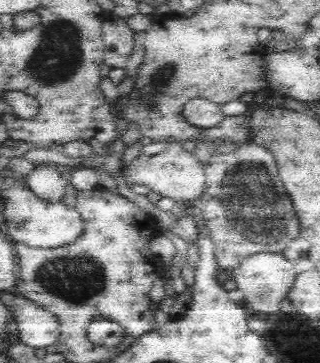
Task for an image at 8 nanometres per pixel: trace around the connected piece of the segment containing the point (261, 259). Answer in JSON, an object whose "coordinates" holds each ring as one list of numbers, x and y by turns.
{"coordinates":[[265,252,245,259,239,268,230,272,230,278,234,280,236,287,243,293,243,299,247,301,251,311,275,315,275,313,281,312,281,304,288,298,289,291,295,283,297,273,295,273,293,263,283,254,277,255,277,252]]}

